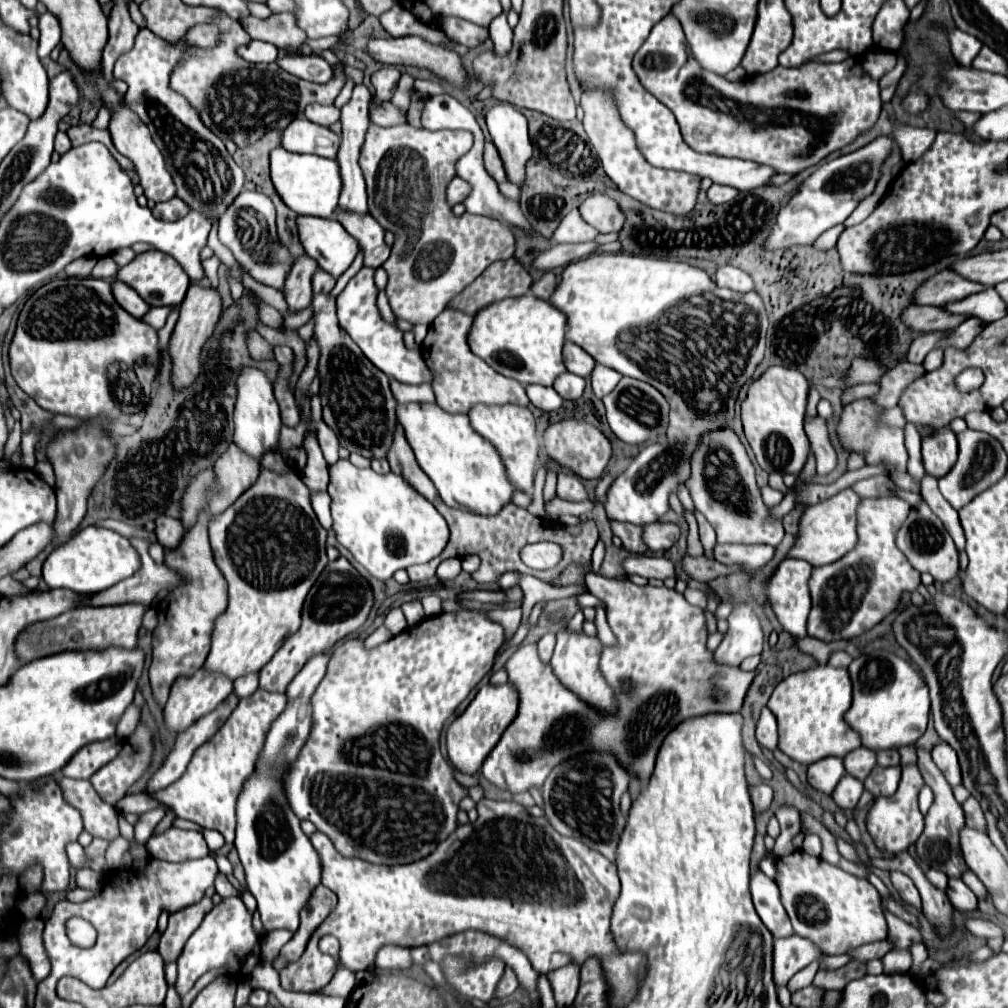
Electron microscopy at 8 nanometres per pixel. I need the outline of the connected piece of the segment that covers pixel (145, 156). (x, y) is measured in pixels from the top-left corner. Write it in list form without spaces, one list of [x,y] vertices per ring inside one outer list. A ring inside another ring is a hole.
[[[100,76],[100,80],[98,80],[98,88],[100,88],[100,92],[102,92],[104,104],[116,108],[116,110],[114,110],[114,116],[112,116],[112,120],[110,120],[108,130],[110,130],[110,134],[112,134],[112,140],[114,140],[114,146],[118,148],[118,152],[134,162],[136,174],[138,174],[138,178],[140,178],[140,186],[144,188],[144,196],[146,196],[148,200],[160,200],[160,202],[174,198],[174,196],[176,196],[174,180],[172,180],[170,172],[166,170],[166,166],[164,166],[164,156],[162,156],[162,152],[158,150],[158,146],[154,144],[154,140],[150,138],[150,132],[148,132],[148,128],[144,126],[144,122],[142,122],[132,110],[124,108],[124,106],[120,104],[120,102],[122,102],[122,96],[118,96],[114,90],[110,90],[108,84],[102,80],[102,76]]]

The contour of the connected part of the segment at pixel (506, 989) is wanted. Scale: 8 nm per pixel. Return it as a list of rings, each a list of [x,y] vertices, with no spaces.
[[[506,966],[506,970],[504,970],[504,976],[502,976],[502,980],[500,980],[500,984],[498,984],[500,988],[500,992],[498,992],[498,996],[500,998],[504,998],[504,996],[508,996],[508,994],[512,994],[520,984],[518,984],[518,978],[514,976],[514,972],[512,972],[512,968],[510,966]]]

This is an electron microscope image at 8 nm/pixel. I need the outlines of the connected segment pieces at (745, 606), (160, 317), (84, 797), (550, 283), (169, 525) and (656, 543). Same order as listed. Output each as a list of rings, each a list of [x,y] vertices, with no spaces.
[[[740,602],[728,616],[728,632],[714,652],[716,662],[738,666],[744,658],[760,654],[764,632],[752,604]]]
[[[162,306],[162,308],[152,308],[152,310],[144,316],[144,322],[148,322],[150,326],[154,326],[156,330],[160,330],[160,328],[166,324],[166,318],[168,318],[170,310],[172,310],[172,308],[166,308],[166,306]]]
[[[60,778],[66,802],[76,806],[84,818],[84,830],[92,836],[114,840],[118,836],[118,810],[106,804],[88,780]]]
[[[546,272],[540,280],[536,280],[536,282],[534,282],[534,286],[532,286],[532,294],[534,294],[536,298],[550,300],[550,296],[552,296],[552,294],[554,294],[554,290],[556,290],[556,286],[558,286],[556,276],[554,276],[552,272]]]
[[[170,516],[156,518],[156,538],[158,538],[158,544],[162,544],[164,548],[174,550],[176,546],[180,546],[180,542],[184,540],[184,534],[186,530],[180,520]]]
[[[654,522],[654,524],[644,524],[642,526],[642,540],[650,550],[668,550],[676,540],[678,540],[678,526],[676,524],[664,524],[664,522]]]

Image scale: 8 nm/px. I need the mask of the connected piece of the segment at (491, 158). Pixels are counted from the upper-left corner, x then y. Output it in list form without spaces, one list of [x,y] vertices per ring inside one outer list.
[[[490,140],[486,142],[486,148],[484,148],[484,166],[486,166],[488,174],[490,174],[496,182],[508,182],[508,176],[506,176],[504,164],[502,164],[502,158],[500,158],[496,146],[494,146]]]

